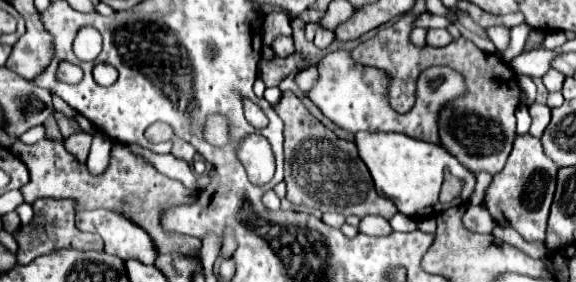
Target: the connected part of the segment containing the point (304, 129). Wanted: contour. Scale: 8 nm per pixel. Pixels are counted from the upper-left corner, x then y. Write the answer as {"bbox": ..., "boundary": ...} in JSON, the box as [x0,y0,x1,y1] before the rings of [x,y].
{"bbox":[275,90,397,220],"boundary":[[[289,90],[283,92],[281,102],[275,104],[275,112],[285,124],[285,184],[289,202],[317,208],[321,212],[335,212],[341,208],[343,216],[355,214],[359,218],[373,214],[391,220],[397,214],[395,204],[375,192],[369,170],[357,154],[357,146],[337,138],[333,130],[325,128],[315,116],[311,116],[299,96]]]}

